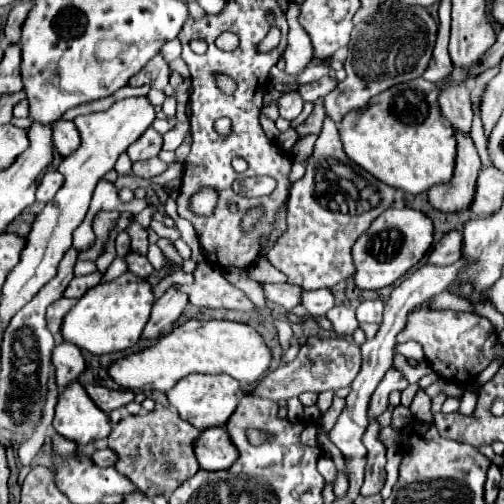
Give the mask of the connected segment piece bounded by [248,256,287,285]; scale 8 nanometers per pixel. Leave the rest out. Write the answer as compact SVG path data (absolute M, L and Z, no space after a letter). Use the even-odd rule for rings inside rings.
M260 256L249 268L248 274L252 280L257 281L261 285L287 281L287 276L273 267L266 256Z

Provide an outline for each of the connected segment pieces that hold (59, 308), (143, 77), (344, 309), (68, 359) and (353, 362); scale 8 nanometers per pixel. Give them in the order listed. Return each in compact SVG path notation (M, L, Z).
M59 298L57 302L53 302L49 308L47 308L47 328L53 336L59 336L59 330L61 330L61 322L63 322L63 316L71 310L71 306L75 306L77 300L69 300L69 298Z
M157 54L155 58L151 58L151 62L139 72L135 74L135 78L131 78L129 86L143 86L149 84L151 88L163 90L169 84L169 64L163 60L161 54Z
M333 306L329 312L327 312L327 318L333 322L333 326L335 326L335 332L339 334L339 336L351 336L355 330L357 330L357 326L359 326L359 322L357 322L357 318L355 318L355 310L351 310L349 306Z
M61 342L53 350L53 366L55 366L55 382L57 386L65 388L73 384L85 370L85 360L83 354L77 346L71 346L67 342Z
M311 336L301 346L299 356L293 362L281 364L277 370L269 372L253 390L259 398L271 398L271 400L289 400L293 396L299 396L303 392L325 392L325 390L339 390L345 386L351 386L351 382L357 378L361 370L361 346L353 344L349 338L319 338Z

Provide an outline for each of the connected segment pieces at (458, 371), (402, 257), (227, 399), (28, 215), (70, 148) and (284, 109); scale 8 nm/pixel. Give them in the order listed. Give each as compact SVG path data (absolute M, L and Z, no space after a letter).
M411 310L411 314L407 314L403 330L397 334L397 344L403 344L407 340L419 342L425 350L429 366L439 376L453 382L471 382L471 378L483 372L495 356L503 354L497 332L487 318L453 310Z
M389 208L385 210L371 228L355 242L355 284L361 290L381 290L399 280L407 270L417 266L433 244L433 220L413 208Z
M189 374L181 378L171 392L167 392L169 404L179 412L183 420L193 424L197 430L207 430L211 426L225 426L229 418L233 416L237 404L239 404L239 394L243 392L243 386L225 374Z
M23 212L23 214L19 214L19 216L7 226L7 232L15 232L15 234L19 234L19 236L25 238L25 236L29 234L33 222L35 222L35 214L33 214L33 212Z
M57 120L53 122L53 148L61 154L67 156L79 148L79 132L75 132L73 122L67 120Z
M289 92L279 98L279 112L281 112L281 118L285 120L297 118L301 114L301 108L303 108L303 100L297 92Z

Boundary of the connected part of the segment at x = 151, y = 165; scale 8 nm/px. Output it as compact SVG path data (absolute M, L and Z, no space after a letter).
M151 158L151 160L143 160L143 162L135 162L131 170L133 170L135 176L141 176L141 178L153 178L153 176L165 172L165 170L167 170L167 164L161 162L159 158Z

